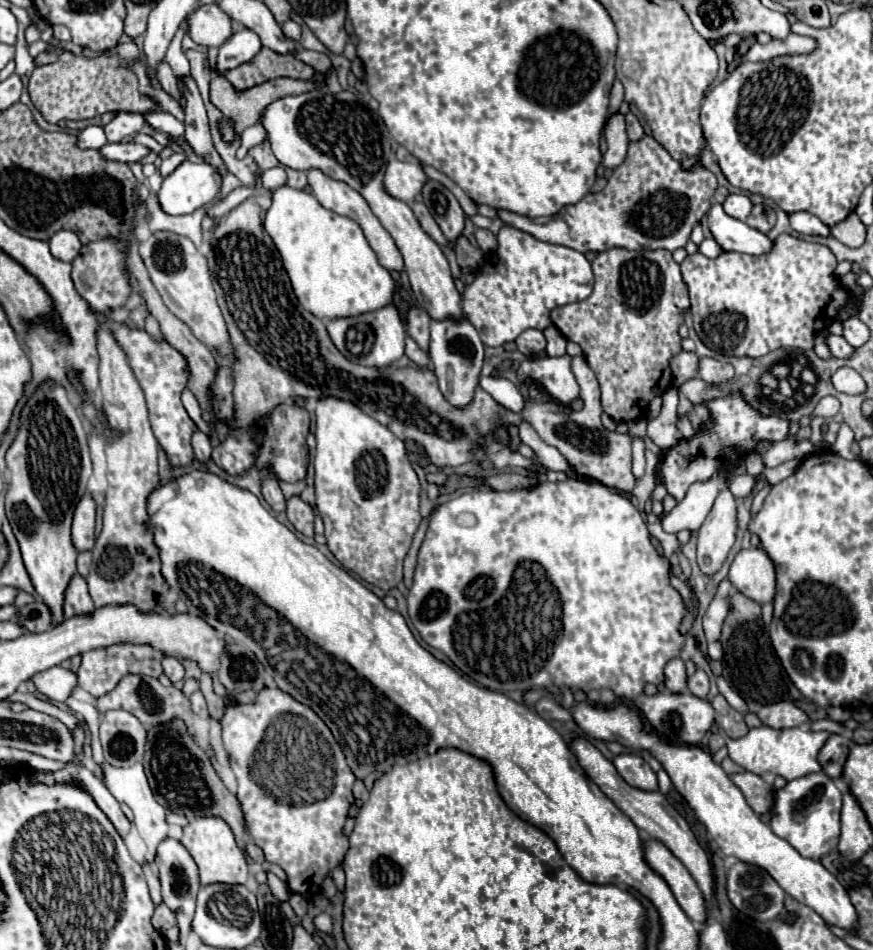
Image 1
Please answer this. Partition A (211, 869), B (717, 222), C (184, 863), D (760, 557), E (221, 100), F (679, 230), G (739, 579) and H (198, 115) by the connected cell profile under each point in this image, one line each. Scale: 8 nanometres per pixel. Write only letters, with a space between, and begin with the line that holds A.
A
B
C
D G
E
F
H

